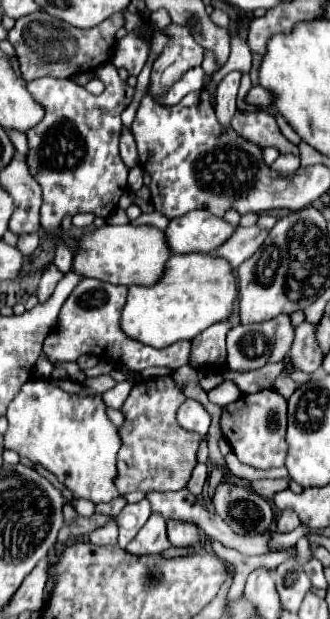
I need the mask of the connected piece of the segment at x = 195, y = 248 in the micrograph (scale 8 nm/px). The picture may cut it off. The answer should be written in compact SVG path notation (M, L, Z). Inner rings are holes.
M194 210L186 216L170 220L166 234L166 244L172 254L212 254L218 244L224 244L236 228L224 218L218 218L206 210Z

